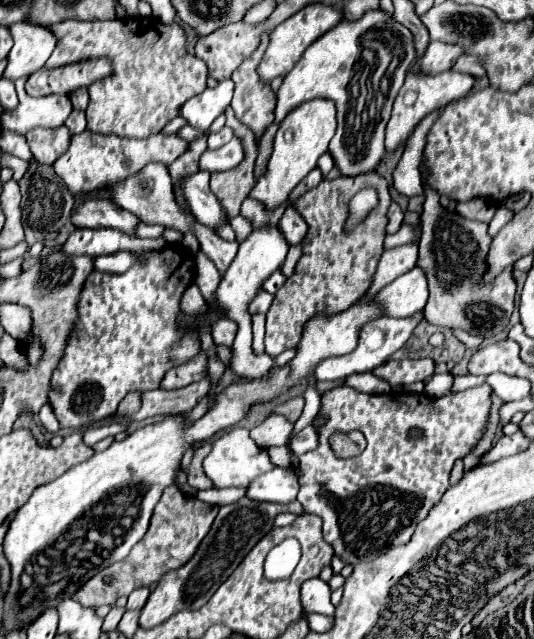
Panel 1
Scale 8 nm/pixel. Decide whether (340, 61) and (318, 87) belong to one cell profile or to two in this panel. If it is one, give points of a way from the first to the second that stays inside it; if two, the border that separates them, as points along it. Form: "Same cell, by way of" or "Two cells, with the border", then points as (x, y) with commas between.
Same cell, by way of (326, 72)

